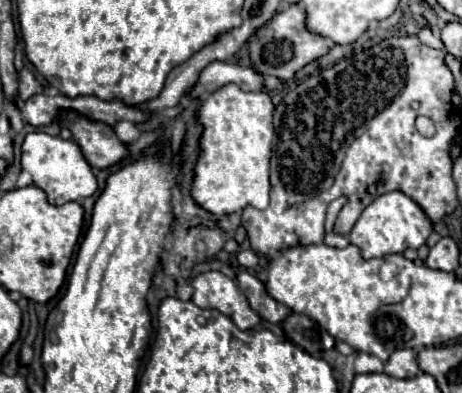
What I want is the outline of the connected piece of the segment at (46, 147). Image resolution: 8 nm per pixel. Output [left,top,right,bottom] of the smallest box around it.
[21,133,97,205]

